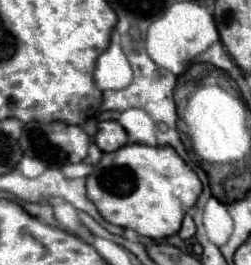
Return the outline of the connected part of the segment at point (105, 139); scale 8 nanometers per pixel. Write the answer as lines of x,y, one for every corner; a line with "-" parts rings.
115,120
99,122
97,124
97,134
95,134
95,144
103,152
115,152
115,150
119,150
119,146
127,144
127,132

